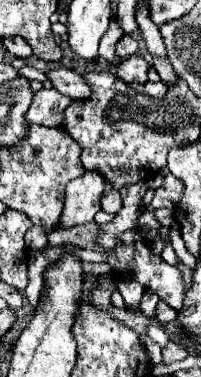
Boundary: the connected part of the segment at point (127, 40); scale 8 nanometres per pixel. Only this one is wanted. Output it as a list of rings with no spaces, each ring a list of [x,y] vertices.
[[[123,35],[121,41],[117,43],[117,57],[127,59],[127,57],[131,57],[135,53],[137,53],[137,39],[133,39],[131,35]]]

